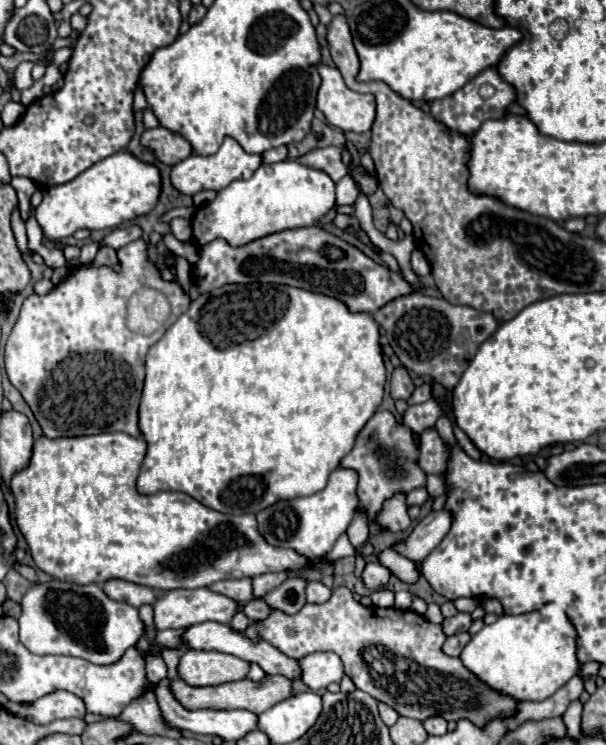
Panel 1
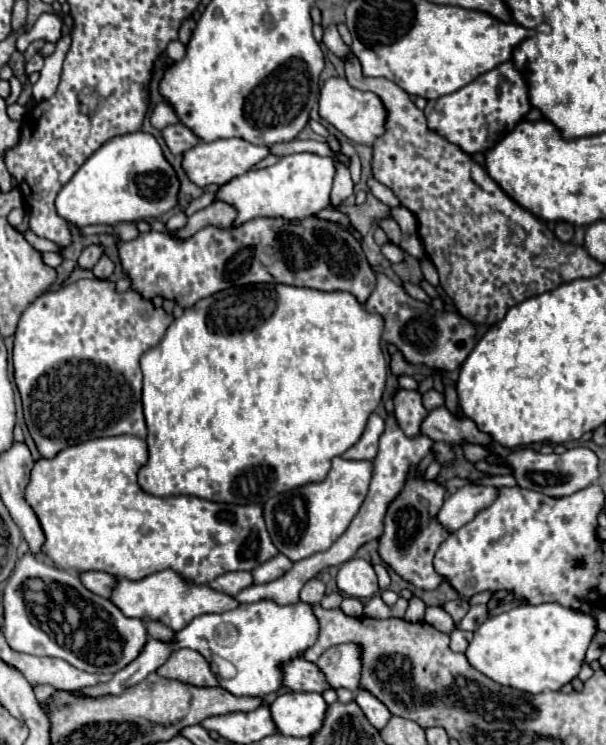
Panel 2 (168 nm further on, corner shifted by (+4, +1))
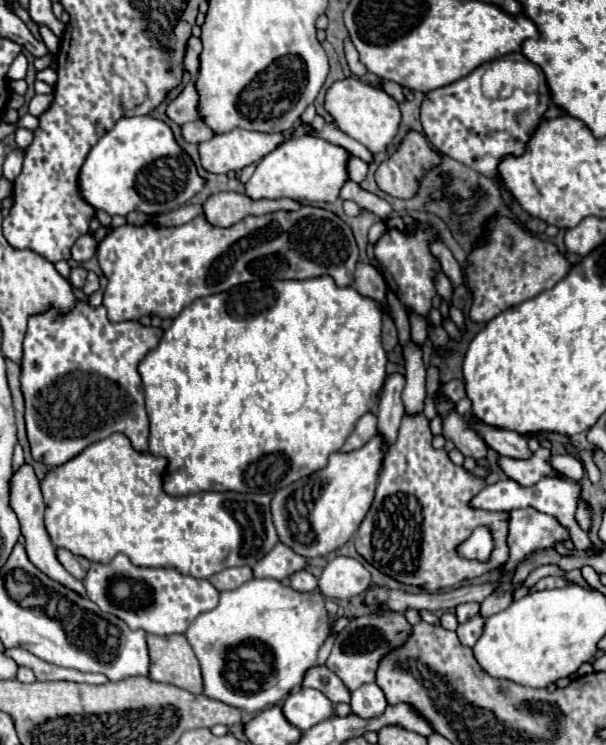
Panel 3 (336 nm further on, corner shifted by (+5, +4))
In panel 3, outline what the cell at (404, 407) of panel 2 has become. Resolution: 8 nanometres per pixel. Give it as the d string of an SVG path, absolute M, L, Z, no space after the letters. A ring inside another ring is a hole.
M423 414L419 418L403 418L399 436L385 456L375 500L355 534L355 550L371 566L397 582L439 592L463 580L489 574L507 562L509 514L469 506L471 498L487 486L485 478L455 466L445 450L431 446L431 436L429 420ZM479 526L491 532L493 552L485 562L465 560L457 554L457 546Z

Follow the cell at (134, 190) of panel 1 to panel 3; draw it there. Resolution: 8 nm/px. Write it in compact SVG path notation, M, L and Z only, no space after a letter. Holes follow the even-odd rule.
M133 116L121 118L113 130L109 130L89 152L81 176L79 190L83 198L95 208L107 214L127 216L133 210L143 214L171 212L205 186L189 154L175 142L173 130L159 118Z

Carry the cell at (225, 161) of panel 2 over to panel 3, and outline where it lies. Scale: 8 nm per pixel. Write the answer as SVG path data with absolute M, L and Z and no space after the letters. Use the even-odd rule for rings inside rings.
M235 128L227 134L217 134L215 138L199 144L201 164L205 170L215 174L227 174L231 170L239 172L245 166L259 162L283 140L285 136L279 132L267 134Z

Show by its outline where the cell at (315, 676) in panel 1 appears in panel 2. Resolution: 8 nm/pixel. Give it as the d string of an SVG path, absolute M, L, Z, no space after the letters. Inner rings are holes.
M352 643L334 645L320 655L316 665L324 673L328 685L332 685L334 689L338 687L346 687L350 691L358 689L358 679L360 679L358 645L352 645Z

